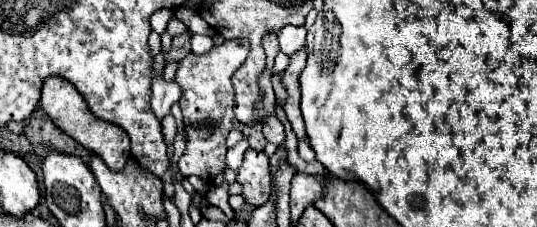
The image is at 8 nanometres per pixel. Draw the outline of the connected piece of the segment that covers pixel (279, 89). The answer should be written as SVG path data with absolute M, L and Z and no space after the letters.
M278 73L273 75L271 80L272 80L275 96L279 102L279 105L283 107L285 104L287 93L286 93L286 88L282 83L281 77L282 77L282 73Z

